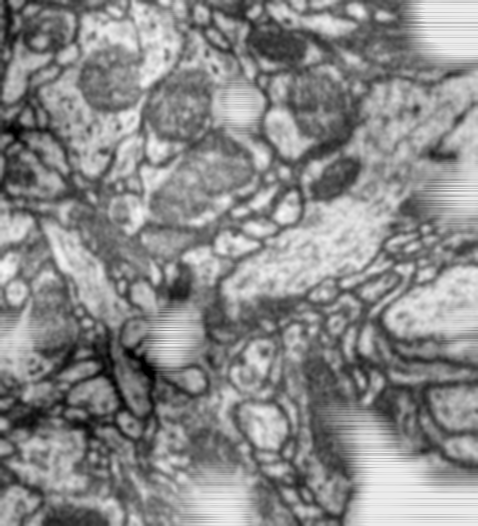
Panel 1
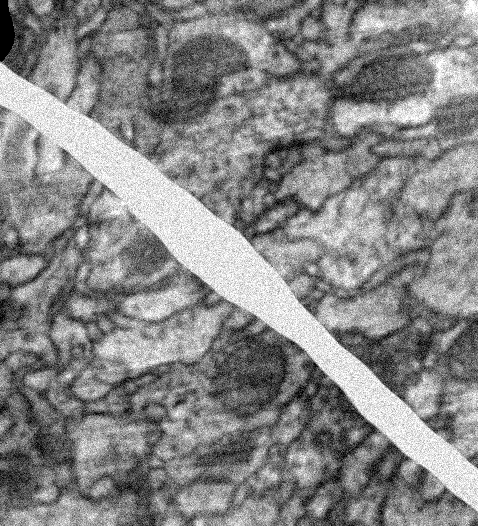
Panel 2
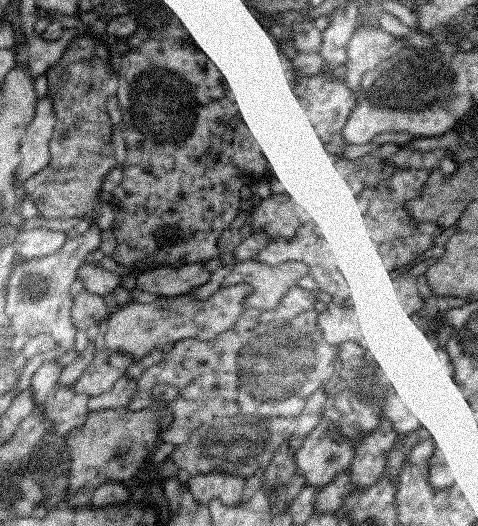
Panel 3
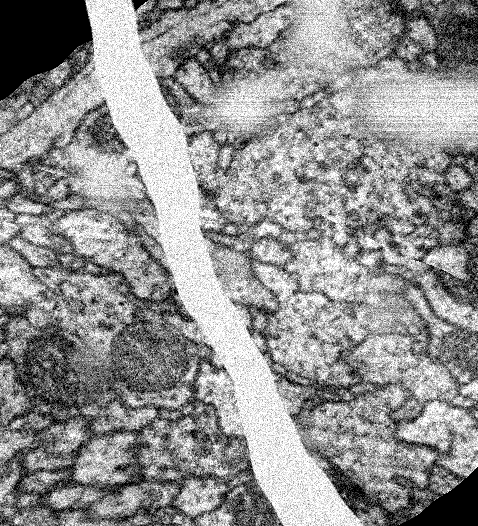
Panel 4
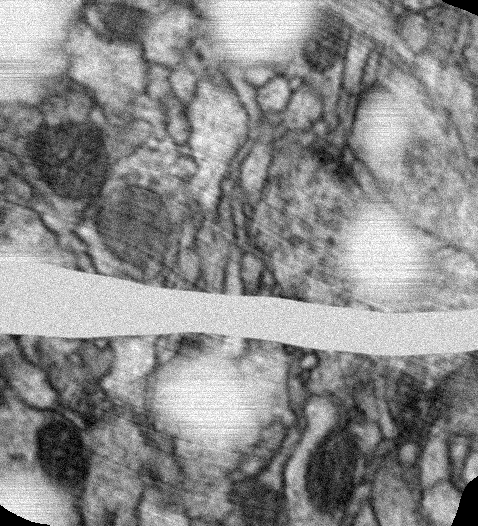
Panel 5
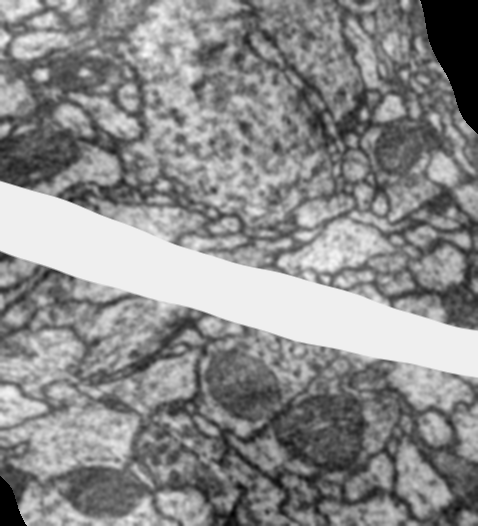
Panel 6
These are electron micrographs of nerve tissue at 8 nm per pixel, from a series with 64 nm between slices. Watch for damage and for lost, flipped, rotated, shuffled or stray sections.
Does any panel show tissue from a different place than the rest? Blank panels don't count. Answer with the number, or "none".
1

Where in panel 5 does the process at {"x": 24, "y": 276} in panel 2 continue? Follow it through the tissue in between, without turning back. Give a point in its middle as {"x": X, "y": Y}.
{"x": 356, "y": 51}

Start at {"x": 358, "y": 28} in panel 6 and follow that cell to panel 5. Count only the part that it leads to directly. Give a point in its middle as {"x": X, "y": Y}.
{"x": 409, "y": 94}

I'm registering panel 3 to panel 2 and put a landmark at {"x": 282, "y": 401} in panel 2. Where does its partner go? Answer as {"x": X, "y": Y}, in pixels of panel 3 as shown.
{"x": 310, "y": 389}

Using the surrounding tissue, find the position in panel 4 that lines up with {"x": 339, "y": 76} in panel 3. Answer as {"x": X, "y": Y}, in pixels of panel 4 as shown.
{"x": 475, "y": 215}

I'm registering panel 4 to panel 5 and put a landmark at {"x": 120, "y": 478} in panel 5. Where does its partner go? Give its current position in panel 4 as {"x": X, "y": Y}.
{"x": 365, "y": 444}

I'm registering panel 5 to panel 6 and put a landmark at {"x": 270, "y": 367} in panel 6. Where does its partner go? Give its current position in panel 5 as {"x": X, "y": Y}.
{"x": 153, "y": 189}

